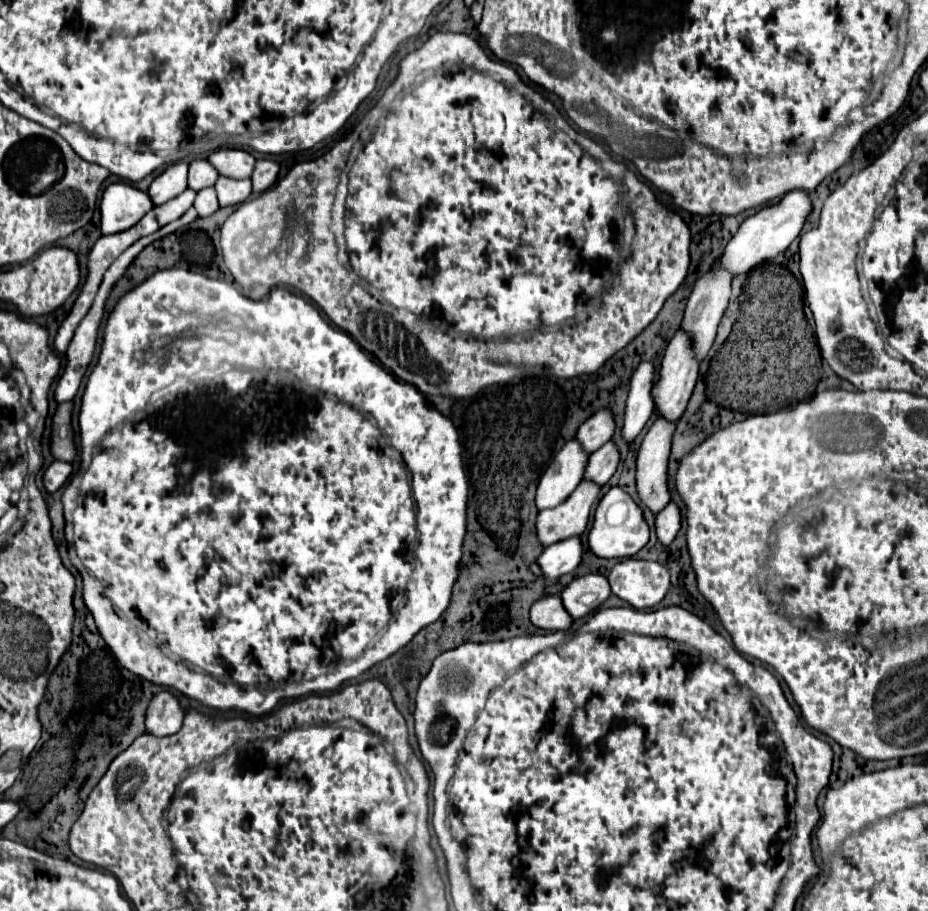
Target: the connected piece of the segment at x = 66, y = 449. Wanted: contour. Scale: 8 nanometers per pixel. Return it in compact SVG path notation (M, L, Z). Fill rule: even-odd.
M72 402L58 404L58 410L54 414L52 422L52 454L56 460L70 458L66 462L72 462L76 456L76 444L74 444L74 430L72 430Z

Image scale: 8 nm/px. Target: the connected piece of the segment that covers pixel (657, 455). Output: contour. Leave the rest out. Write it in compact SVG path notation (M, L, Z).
M664 416L650 426L636 458L636 488L642 502L658 514L670 502L668 460L676 424L668 424Z

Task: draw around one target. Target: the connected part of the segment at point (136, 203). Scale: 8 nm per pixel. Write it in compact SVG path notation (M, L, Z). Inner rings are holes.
M126 182L110 184L104 190L100 202L102 234L116 234L124 232L126 228L132 228L152 206L154 204L146 192Z

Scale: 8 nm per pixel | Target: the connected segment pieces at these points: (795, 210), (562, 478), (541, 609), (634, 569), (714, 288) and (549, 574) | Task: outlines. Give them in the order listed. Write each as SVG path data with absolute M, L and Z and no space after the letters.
M800 190L788 192L778 204L766 206L742 222L734 238L728 242L724 254L720 256L720 264L736 276L736 274L748 274L758 264L776 258L780 252L784 252L792 244L794 238L800 236L812 208L814 204L808 192L800 192Z
M576 438L568 440L564 448L552 458L546 472L540 478L536 492L538 510L546 510L564 502L584 478L584 464L588 464L588 452L576 444Z
M546 596L534 602L530 608L530 620L542 630L568 630L574 622L562 606L560 596Z
M628 558L612 568L608 582L618 598L642 610L662 602L670 588L670 572L658 562Z
M714 264L702 278L696 280L696 284L692 288L692 294L690 294L688 306L686 306L686 314L682 320L682 328L690 334L698 360L702 360L708 354L708 350L714 342L718 322L724 316L728 300L730 300L730 284L732 284L732 276L728 276L728 272L724 272L724 268L716 268L716 264Z
M574 536L572 540L562 540L560 544L544 548L542 556L538 558L538 564L548 580L556 580L576 570L580 560L582 560L582 538Z

